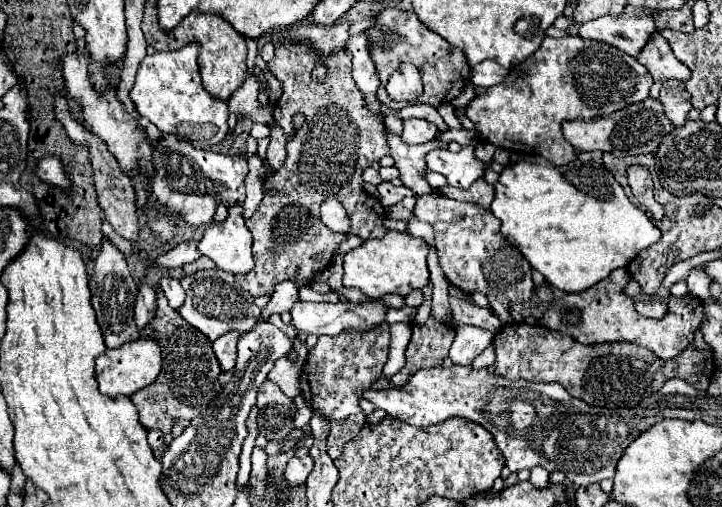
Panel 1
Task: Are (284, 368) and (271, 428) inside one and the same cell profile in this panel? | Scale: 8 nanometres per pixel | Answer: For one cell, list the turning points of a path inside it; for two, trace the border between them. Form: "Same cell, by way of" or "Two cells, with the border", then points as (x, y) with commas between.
Two cells, with the border (267, 380), (273, 382), (274, 384), (277, 384), (279, 386), (279, 389), (281, 389), (281, 391), (289, 399), (293, 399)

